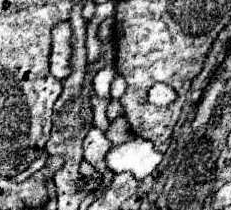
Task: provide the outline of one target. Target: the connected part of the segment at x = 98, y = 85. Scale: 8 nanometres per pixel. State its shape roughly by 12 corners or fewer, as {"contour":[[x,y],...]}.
{"contour":[[106,66],[94,76],[94,90],[100,98],[110,96],[110,82],[116,68]]}

